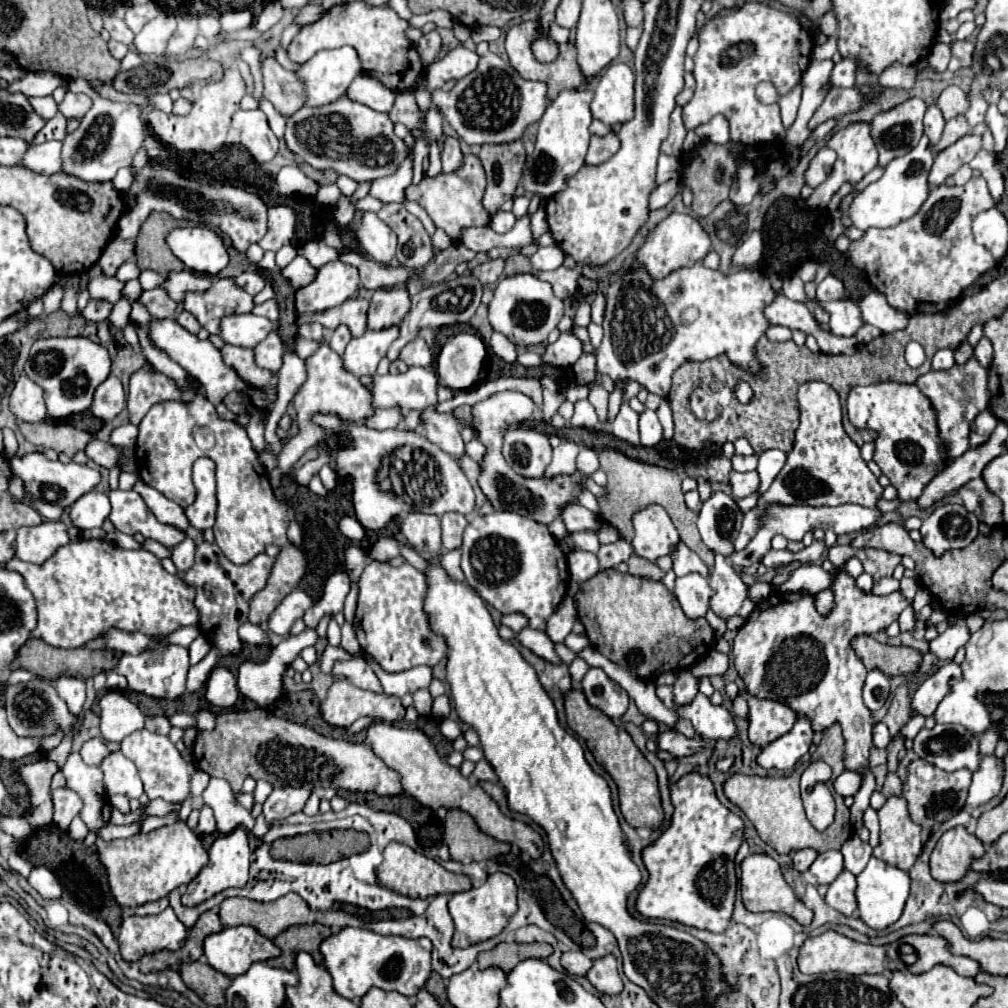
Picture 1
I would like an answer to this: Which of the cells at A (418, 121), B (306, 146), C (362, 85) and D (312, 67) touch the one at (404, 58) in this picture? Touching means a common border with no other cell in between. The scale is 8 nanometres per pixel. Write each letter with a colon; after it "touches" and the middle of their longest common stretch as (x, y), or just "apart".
A: touches (405, 90)
B: apart
C: touches (379, 80)
D: touches (338, 47)

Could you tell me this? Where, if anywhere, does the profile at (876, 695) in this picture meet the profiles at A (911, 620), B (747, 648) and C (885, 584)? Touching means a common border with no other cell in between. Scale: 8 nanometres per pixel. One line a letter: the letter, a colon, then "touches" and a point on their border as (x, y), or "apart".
A: apart
B: touches (862, 695)
C: apart

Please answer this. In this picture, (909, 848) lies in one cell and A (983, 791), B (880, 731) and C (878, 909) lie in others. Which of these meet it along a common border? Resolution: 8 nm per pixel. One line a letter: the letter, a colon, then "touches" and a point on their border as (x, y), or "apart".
A: apart
B: apart
C: touches (889, 864)

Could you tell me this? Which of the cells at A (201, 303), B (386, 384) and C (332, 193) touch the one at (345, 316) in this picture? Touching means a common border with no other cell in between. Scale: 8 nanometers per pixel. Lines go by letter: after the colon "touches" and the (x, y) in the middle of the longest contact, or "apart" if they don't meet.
A: apart
B: apart
C: apart

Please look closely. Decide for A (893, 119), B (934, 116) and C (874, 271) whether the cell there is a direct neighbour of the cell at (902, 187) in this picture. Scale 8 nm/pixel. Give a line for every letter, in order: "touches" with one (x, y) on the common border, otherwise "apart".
A: touches (906, 153)
B: touches (927, 137)
C: touches (905, 218)

